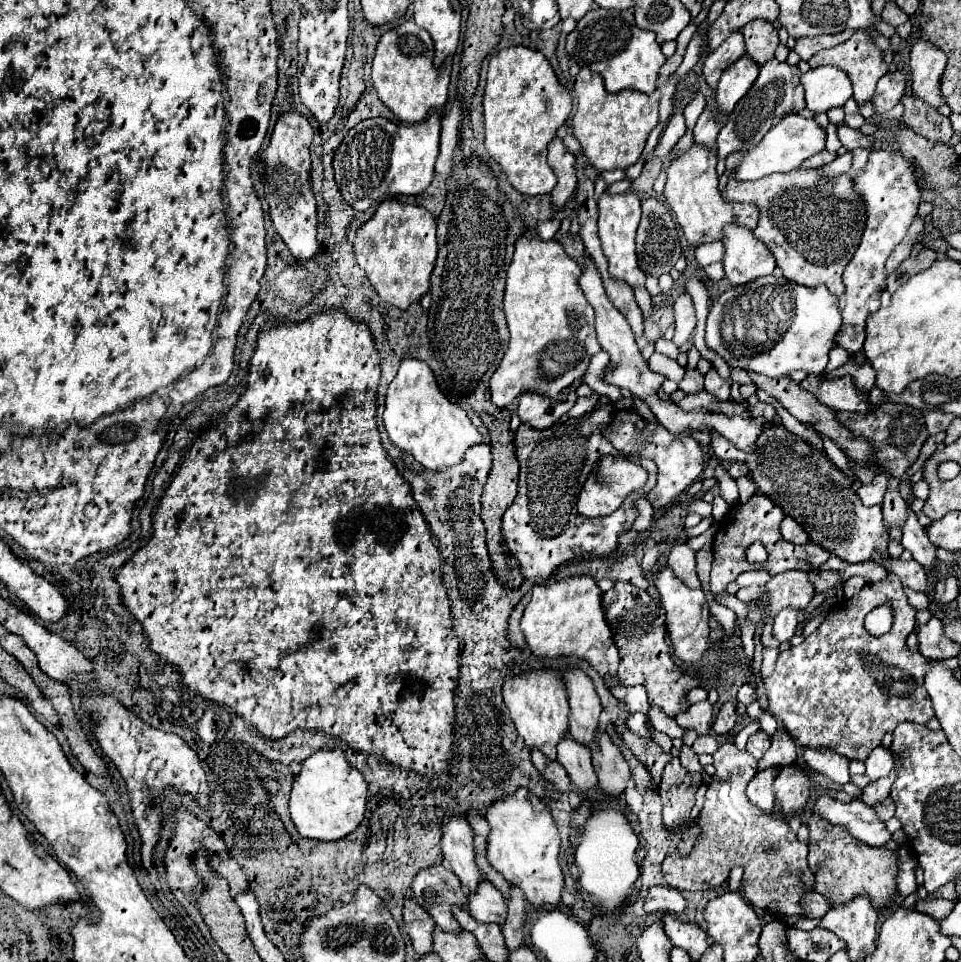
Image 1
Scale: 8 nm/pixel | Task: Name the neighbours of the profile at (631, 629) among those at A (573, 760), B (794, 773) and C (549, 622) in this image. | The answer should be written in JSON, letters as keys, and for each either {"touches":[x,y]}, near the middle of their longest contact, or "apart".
{"A":"apart","B":"apart","C":{"touches":[611,634]}}

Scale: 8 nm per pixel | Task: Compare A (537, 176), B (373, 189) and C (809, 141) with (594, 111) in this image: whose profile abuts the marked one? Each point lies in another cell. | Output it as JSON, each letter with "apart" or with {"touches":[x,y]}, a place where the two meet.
{"A":{"touches":[573,107]},"B":"apart","C":"apart"}

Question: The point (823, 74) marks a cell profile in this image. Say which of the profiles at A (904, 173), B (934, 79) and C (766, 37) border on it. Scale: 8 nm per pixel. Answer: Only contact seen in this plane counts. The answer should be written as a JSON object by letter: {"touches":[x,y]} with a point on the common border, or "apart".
{"A":"apart","B":"apart","C":"apart"}

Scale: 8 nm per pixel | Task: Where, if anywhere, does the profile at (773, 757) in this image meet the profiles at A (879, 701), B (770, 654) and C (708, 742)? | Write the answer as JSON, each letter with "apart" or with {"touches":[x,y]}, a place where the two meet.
{"A":{"touches":[788,732]},"B":"apart","C":"apart"}

